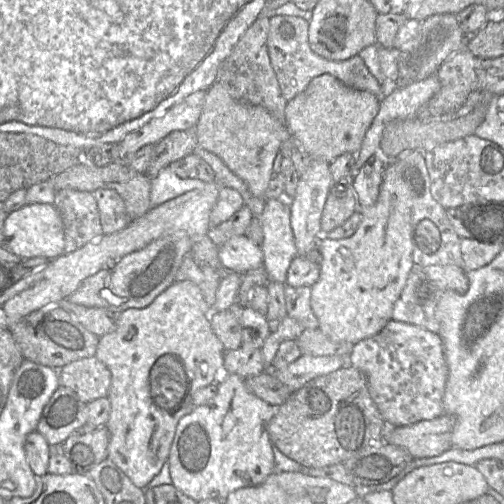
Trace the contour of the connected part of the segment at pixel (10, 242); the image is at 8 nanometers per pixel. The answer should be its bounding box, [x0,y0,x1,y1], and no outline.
[4,204,64,260]

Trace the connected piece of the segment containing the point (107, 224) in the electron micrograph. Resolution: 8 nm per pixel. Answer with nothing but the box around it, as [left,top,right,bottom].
[92,188,132,235]

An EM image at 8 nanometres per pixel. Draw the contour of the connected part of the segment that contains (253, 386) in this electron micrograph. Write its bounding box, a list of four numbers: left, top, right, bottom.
[245,370,292,406]

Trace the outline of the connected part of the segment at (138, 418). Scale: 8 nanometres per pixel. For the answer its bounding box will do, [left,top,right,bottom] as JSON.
[94,280,226,490]

